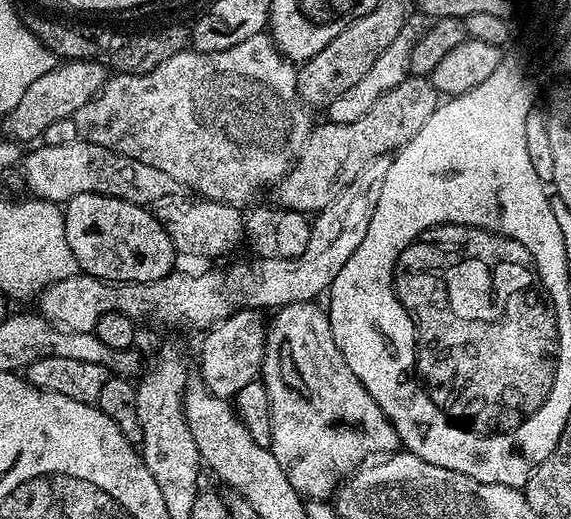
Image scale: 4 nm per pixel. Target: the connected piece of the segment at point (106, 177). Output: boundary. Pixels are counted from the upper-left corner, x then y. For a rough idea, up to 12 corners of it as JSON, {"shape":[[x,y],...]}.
{"shape":[[80,138],[21,160],[32,197],[155,206],[169,174]]}

